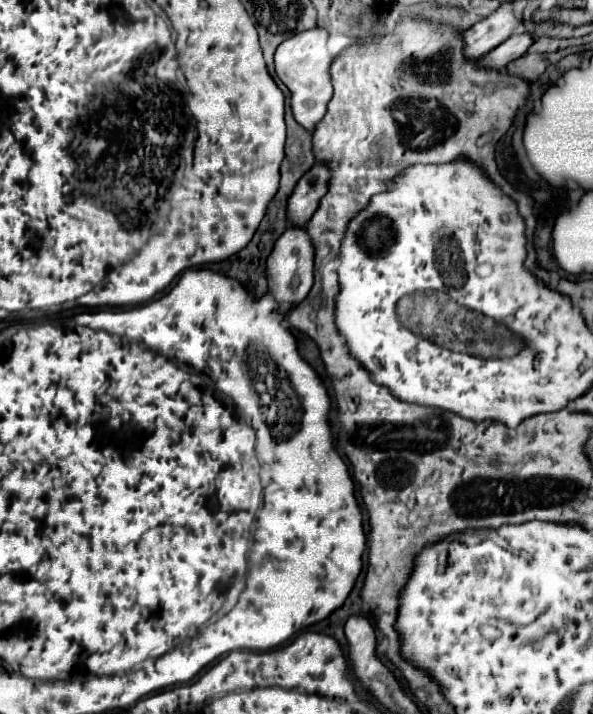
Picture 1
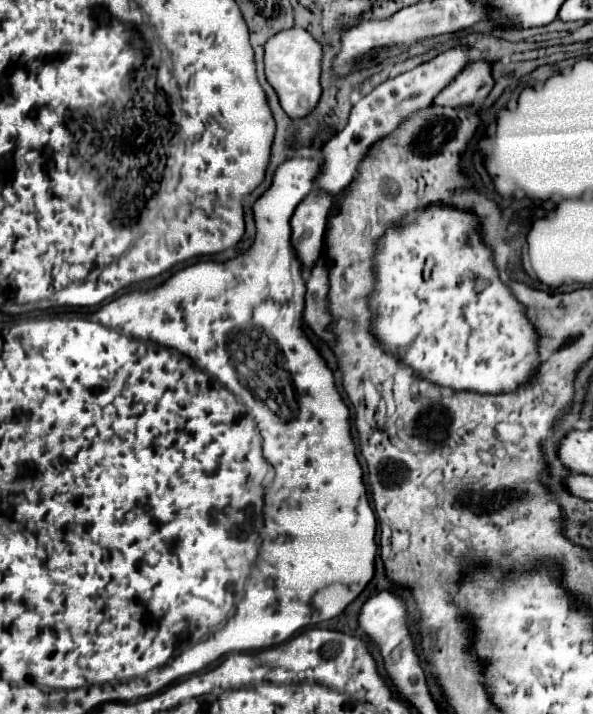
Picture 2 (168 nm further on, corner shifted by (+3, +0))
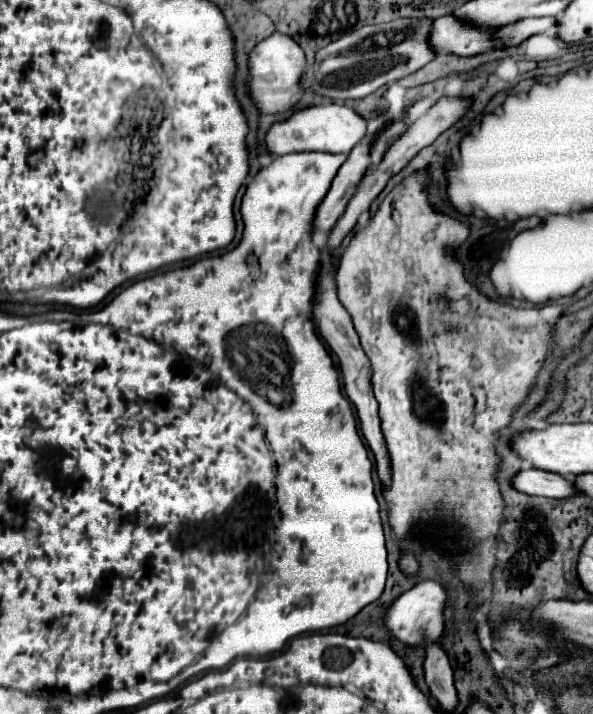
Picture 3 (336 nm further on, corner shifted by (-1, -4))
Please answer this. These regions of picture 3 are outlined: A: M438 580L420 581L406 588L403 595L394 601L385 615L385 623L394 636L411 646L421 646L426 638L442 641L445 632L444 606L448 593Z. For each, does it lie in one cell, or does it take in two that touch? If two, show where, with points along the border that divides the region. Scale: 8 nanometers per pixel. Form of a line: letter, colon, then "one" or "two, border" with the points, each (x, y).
A: one

